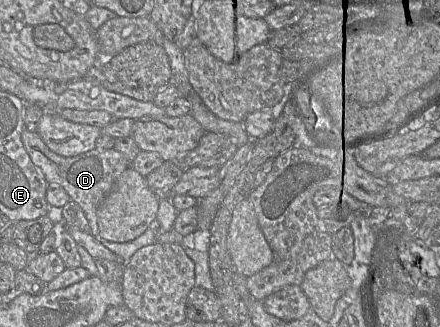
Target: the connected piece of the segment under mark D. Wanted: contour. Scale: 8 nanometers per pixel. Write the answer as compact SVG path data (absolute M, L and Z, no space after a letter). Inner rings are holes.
M26 128L22 131L21 140L31 161L42 171L46 181L57 183L65 189L70 198L83 209L90 225L90 233L94 237L100 236L97 209L118 177L131 167L132 162L114 148L94 148L76 156L64 157L52 152L37 132L30 132Z

